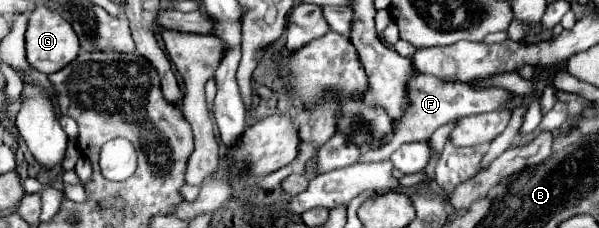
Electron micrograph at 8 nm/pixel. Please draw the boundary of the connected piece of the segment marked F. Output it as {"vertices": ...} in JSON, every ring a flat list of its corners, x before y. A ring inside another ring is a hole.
{"vertices":[[418,72,410,74,410,80,406,82,406,94,408,94,408,106,402,112,402,120,398,122,396,134,380,148,380,152,378,152,378,148,364,150,360,154,360,162,386,160,402,144,406,144,406,142,428,142,432,132,436,128,440,128,442,124,446,124,454,118,462,118,462,116,502,110,506,106,508,98,510,98,510,92,504,90,504,88,478,90,478,88,472,88,468,84,462,84,462,82,454,84,454,82,446,82,446,80,430,76,430,74,418,74]]}

